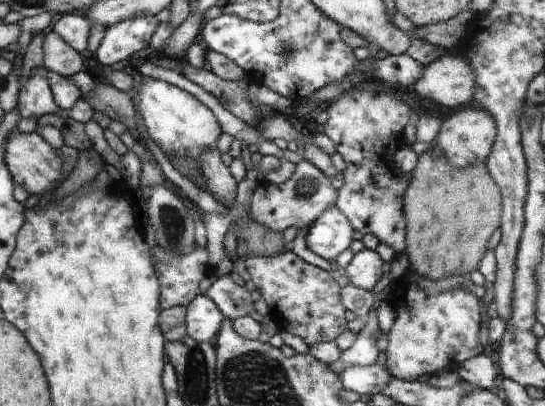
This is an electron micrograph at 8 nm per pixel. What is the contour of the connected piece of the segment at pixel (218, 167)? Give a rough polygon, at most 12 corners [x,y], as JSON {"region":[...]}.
{"region":[[210,148],[202,158],[208,191],[224,206],[235,203],[238,182]]}

